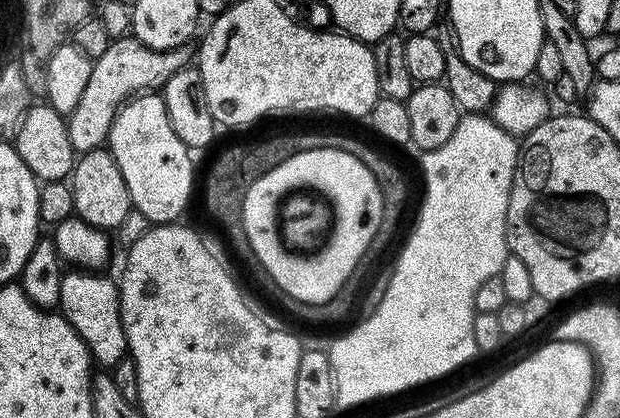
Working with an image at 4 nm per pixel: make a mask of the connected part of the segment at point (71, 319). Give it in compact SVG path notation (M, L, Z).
M69 269L61 276L59 289L59 311L65 320L83 337L89 346L90 356L102 368L113 369L121 359L129 354L127 333L123 333L121 316L121 288L116 278L108 279L96 270Z

